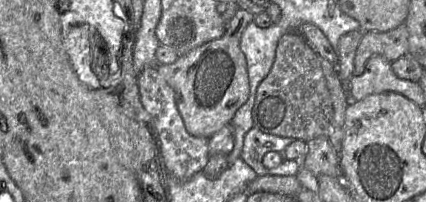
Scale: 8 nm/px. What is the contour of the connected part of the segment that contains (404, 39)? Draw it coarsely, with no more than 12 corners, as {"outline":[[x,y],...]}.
{"outline":[[403,23],[388,32],[364,32],[353,76],[381,55],[390,62],[409,53]]}

